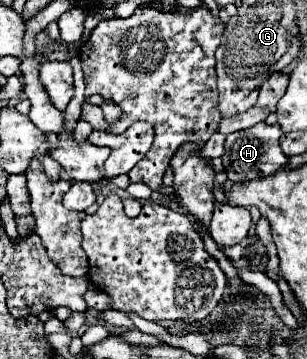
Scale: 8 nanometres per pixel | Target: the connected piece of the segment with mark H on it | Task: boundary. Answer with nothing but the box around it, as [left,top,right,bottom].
[222,122,288,182]

